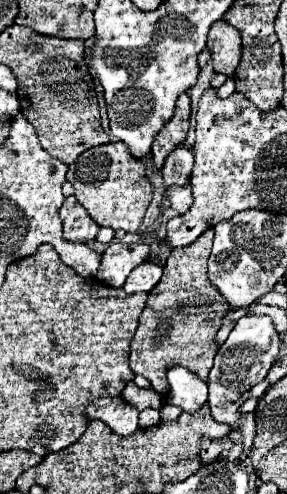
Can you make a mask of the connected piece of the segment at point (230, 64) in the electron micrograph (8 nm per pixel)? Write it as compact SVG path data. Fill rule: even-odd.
M218 20L212 24L208 34L208 50L212 56L214 70L226 76L232 76L236 70L236 64L240 62L240 32L228 24L226 20Z

